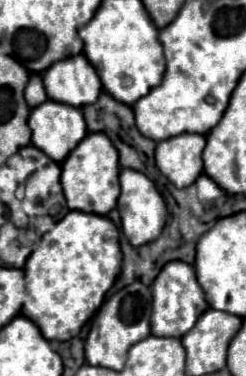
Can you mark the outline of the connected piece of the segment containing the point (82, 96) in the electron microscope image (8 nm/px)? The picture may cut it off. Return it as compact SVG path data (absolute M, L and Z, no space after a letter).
M83 53L61 59L43 71L43 83L51 101L83 107L95 103L101 93L101 81Z

